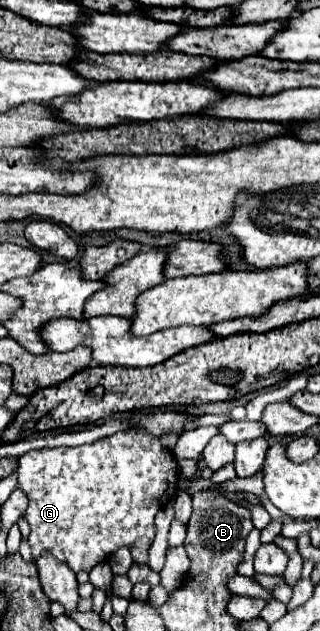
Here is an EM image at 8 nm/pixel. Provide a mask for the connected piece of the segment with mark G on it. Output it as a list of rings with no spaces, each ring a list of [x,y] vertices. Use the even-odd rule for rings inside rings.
[[[117,431],[111,437],[97,439],[91,445],[39,449],[19,457],[17,487],[27,495],[29,505],[23,513],[31,527],[33,557],[51,553],[69,565],[71,571],[91,571],[97,563],[107,561],[119,547],[129,547],[135,565],[149,563],[149,547],[155,537],[155,515],[177,493],[177,461],[173,453],[149,433]]]

